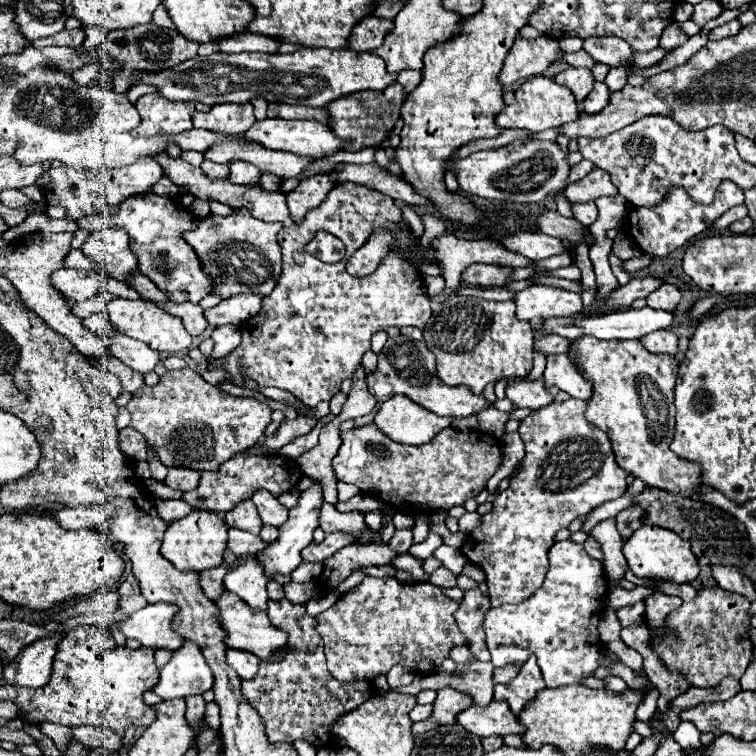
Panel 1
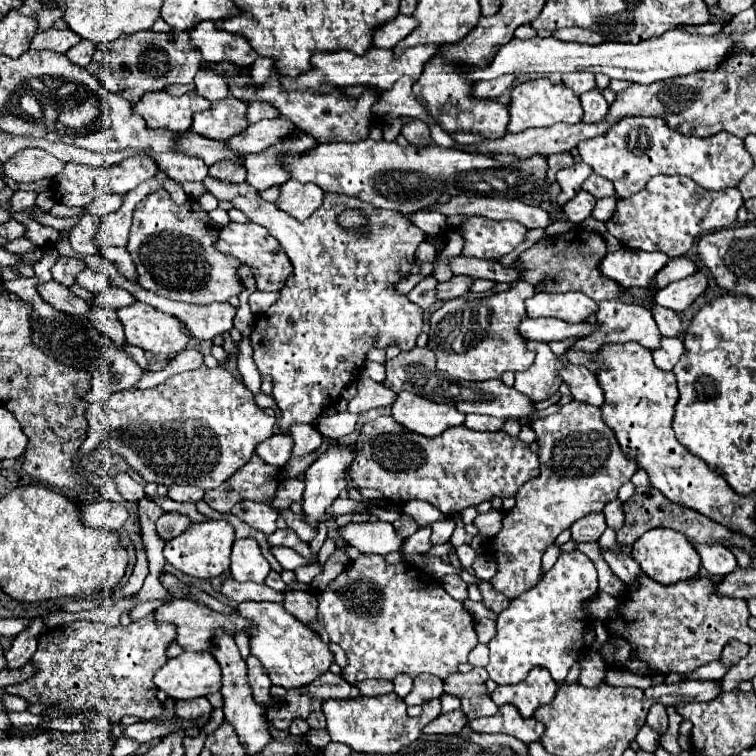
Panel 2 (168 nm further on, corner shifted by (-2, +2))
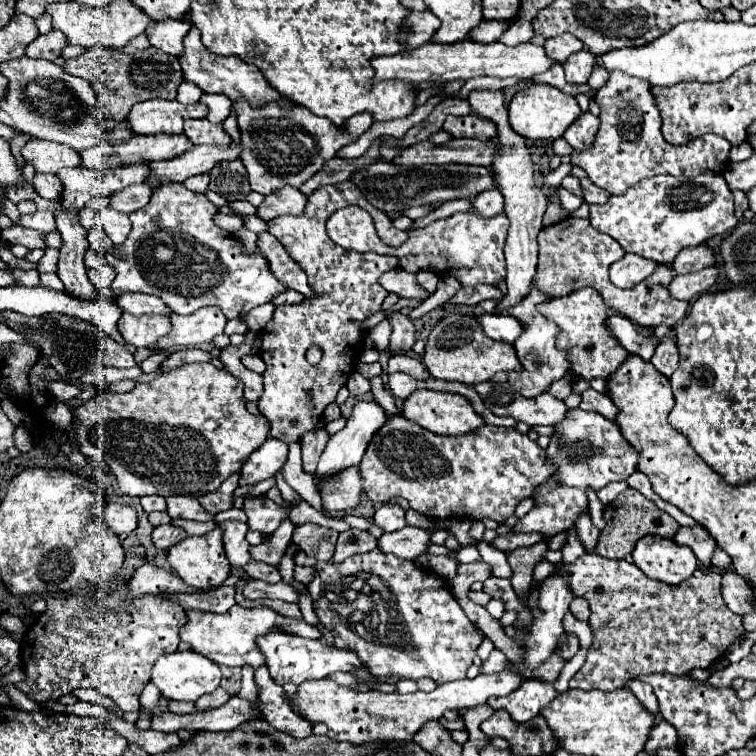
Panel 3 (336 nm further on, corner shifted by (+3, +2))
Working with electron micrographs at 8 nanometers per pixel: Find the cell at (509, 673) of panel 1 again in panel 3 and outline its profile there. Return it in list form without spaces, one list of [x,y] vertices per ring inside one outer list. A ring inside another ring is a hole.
[[[499,672],[499,674],[479,674],[477,678],[457,680],[439,684],[433,692],[415,692],[415,694],[385,694],[377,690],[361,692],[357,688],[345,688],[335,684],[329,678],[323,680],[309,680],[297,686],[295,696],[291,698],[291,708],[307,722],[323,722],[327,724],[327,736],[337,742],[349,744],[367,744],[371,740],[387,740],[387,742],[401,742],[411,738],[425,722],[437,720],[443,716],[445,710],[451,708],[471,708],[481,706],[487,702],[489,696],[507,696],[509,692],[517,690],[523,682],[523,676],[517,672]]]

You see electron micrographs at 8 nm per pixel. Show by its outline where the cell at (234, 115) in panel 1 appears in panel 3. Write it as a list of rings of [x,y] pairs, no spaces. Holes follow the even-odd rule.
[[[185,120],[185,132],[183,132],[191,144],[231,144],[231,138],[225,134],[221,124],[211,124],[209,120]]]

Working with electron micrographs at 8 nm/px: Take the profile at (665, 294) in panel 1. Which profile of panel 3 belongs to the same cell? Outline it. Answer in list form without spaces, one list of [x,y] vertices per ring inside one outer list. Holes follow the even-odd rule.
[[[709,266],[709,268],[703,268],[699,272],[693,272],[693,274],[679,274],[673,284],[669,286],[669,292],[677,298],[677,300],[695,300],[695,296],[707,292],[715,280],[719,276],[719,270],[715,266]]]

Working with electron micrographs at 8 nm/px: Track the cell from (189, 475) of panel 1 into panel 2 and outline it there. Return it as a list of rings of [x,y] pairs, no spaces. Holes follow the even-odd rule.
[[[186,484],[186,486],[170,486],[168,496],[172,500],[178,500],[178,502],[198,502],[198,500],[202,500],[204,492],[198,486]]]

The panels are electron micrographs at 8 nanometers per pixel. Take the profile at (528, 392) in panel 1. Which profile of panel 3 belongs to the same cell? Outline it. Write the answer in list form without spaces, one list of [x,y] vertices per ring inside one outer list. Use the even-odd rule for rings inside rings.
[[[531,284],[531,294],[525,296],[525,300],[521,300],[521,304],[515,304],[513,308],[507,308],[509,316],[517,316],[517,320],[521,320],[521,324],[525,324],[525,332],[513,342],[517,358],[519,358],[523,368],[517,374],[509,374],[509,384],[513,384],[513,388],[517,392],[521,392],[521,396],[525,396],[525,398],[535,398],[535,396],[543,394],[545,390],[549,390],[549,386],[555,380],[561,380],[565,376],[565,372],[569,370],[565,350],[559,350],[555,346],[557,326],[549,320],[543,320],[543,316],[537,312],[537,304],[541,304],[549,298],[551,296],[545,296],[543,292],[537,292],[537,286]]]

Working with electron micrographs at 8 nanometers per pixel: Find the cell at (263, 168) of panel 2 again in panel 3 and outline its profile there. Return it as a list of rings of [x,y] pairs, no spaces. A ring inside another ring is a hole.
[[[233,102],[231,112],[237,114],[241,132],[241,162],[249,172],[251,190],[259,194],[271,194],[283,186],[299,188],[313,174],[317,174],[327,160],[331,160],[339,148],[355,142],[373,124],[371,114],[351,116],[343,128],[337,128],[331,120],[315,116],[305,106],[297,104],[265,104],[265,108],[253,108],[251,104]]]

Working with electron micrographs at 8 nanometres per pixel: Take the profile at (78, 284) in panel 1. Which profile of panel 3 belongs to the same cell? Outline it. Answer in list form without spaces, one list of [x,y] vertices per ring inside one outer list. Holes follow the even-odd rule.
[[[105,264],[105,266],[101,266],[101,268],[89,268],[89,270],[87,270],[87,276],[89,276],[89,280],[93,282],[93,286],[95,286],[99,292],[105,292],[105,290],[109,290],[109,286],[111,286],[111,282],[115,280],[117,272],[115,272],[109,264]]]

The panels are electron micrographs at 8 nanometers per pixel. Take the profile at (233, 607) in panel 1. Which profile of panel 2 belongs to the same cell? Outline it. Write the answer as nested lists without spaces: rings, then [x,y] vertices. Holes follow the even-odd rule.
[[[246,600],[236,606],[236,612],[240,616],[246,616],[246,620],[254,624],[254,632],[250,634],[250,652],[268,670],[272,684],[284,688],[298,688],[310,684],[314,678],[326,672],[334,662],[328,644],[324,644],[314,630],[298,622],[292,614],[288,614],[282,608],[282,604]]]

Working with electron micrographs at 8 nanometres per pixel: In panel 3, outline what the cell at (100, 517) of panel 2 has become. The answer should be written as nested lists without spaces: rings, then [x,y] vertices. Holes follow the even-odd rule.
[[[107,502],[105,506],[105,522],[115,534],[129,534],[137,528],[137,512],[133,506],[117,504],[117,502]]]

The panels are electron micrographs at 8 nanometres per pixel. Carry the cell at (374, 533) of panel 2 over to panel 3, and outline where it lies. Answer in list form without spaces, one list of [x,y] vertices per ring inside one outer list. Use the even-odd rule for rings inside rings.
[[[401,528],[391,534],[383,534],[379,538],[379,550],[385,554],[395,554],[405,560],[415,560],[423,554],[427,554],[431,540],[429,540],[429,530],[423,528]]]

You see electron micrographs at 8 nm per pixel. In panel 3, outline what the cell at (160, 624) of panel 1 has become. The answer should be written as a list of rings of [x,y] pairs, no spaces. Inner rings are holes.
[[[235,604],[229,608],[225,614],[211,614],[211,612],[201,612],[201,610],[187,610],[189,622],[181,628],[181,640],[191,644],[191,648],[209,660],[225,666],[251,666],[259,668],[265,664],[265,658],[261,656],[261,650],[257,648],[257,636],[265,636],[273,630],[281,630],[293,636],[303,636],[303,638],[313,638],[321,640],[323,634],[317,626],[309,626],[305,620],[295,620],[277,614],[269,606],[257,606],[257,608],[243,608]]]

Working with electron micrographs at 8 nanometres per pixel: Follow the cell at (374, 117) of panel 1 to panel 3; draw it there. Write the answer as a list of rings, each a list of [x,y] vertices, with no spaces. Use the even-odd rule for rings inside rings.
[[[191,24],[191,30],[185,36],[185,52],[179,56],[181,62],[181,70],[183,70],[183,78],[197,84],[203,92],[211,92],[211,94],[225,94],[227,98],[235,100],[247,100],[253,106],[261,106],[273,100],[281,100],[283,96],[279,96],[277,90],[273,90],[269,86],[269,82],[265,80],[265,76],[255,68],[245,64],[241,58],[237,56],[217,56],[211,54],[203,44],[201,44],[201,34],[197,32],[197,28]]]

